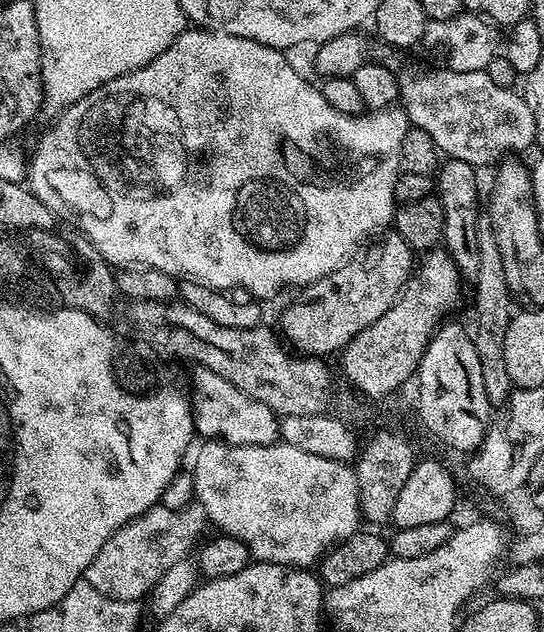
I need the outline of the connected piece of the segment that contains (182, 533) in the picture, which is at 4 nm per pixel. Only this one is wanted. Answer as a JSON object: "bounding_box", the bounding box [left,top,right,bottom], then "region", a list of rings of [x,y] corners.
{"bounding_box":[84,503,207,601],"region":[[[194,503],[182,509],[152,505],[143,515],[131,519],[91,559],[85,568],[84,578],[101,595],[113,600],[141,601],[153,592],[154,585],[167,575],[175,563],[186,556],[185,553],[197,541],[201,528],[206,528],[207,518],[200,505]]]}

